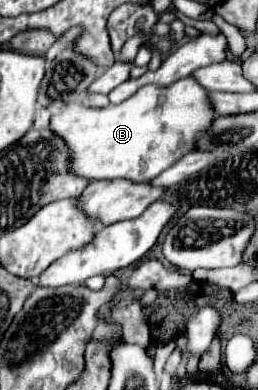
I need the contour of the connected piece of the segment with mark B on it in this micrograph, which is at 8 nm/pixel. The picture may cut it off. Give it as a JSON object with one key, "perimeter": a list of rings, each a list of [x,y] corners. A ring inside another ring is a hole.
{"perimeter":[[[187,76],[167,88],[143,86],[125,102],[105,108],[87,108],[79,102],[69,102],[51,118],[49,128],[71,150],[71,172],[75,176],[87,180],[123,178],[149,182],[175,164],[179,156],[193,150],[197,136],[211,126],[215,116],[207,90]]]}

